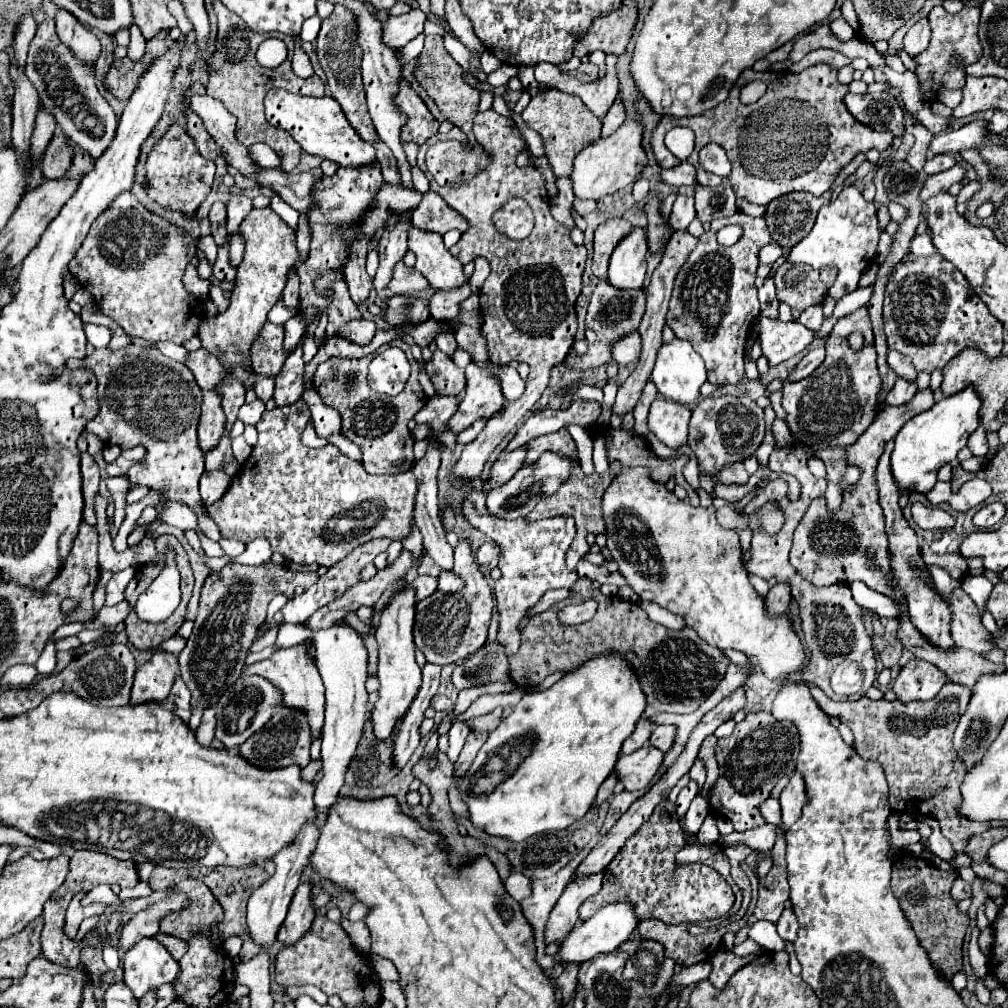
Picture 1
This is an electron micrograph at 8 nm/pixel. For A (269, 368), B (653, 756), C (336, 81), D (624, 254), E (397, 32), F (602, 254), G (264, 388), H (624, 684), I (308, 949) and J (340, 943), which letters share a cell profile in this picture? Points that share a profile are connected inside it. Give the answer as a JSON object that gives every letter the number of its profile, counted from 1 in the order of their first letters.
{"A":1,"B":2,"C":3,"D":4,"E":5,"F":6,"G":7,"H":8,"I":9,"J":9}

